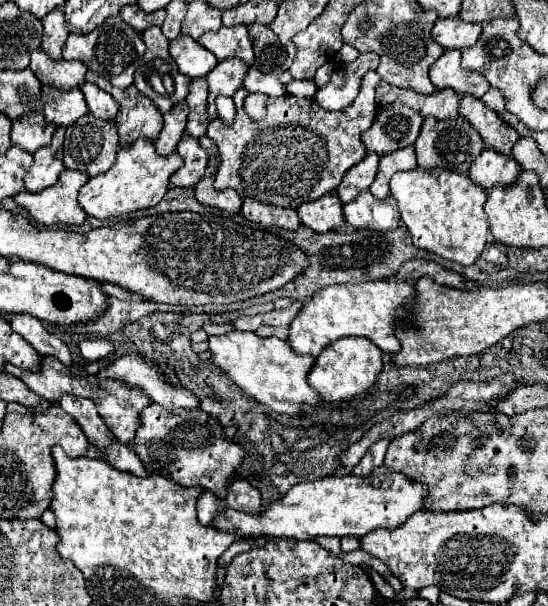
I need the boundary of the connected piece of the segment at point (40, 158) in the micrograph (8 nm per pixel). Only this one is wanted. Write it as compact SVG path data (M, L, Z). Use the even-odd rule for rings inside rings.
M56 128L52 142L34 152L34 164L24 178L24 188L28 192L38 192L56 184L60 172L64 170L62 142L64 142L64 128Z

